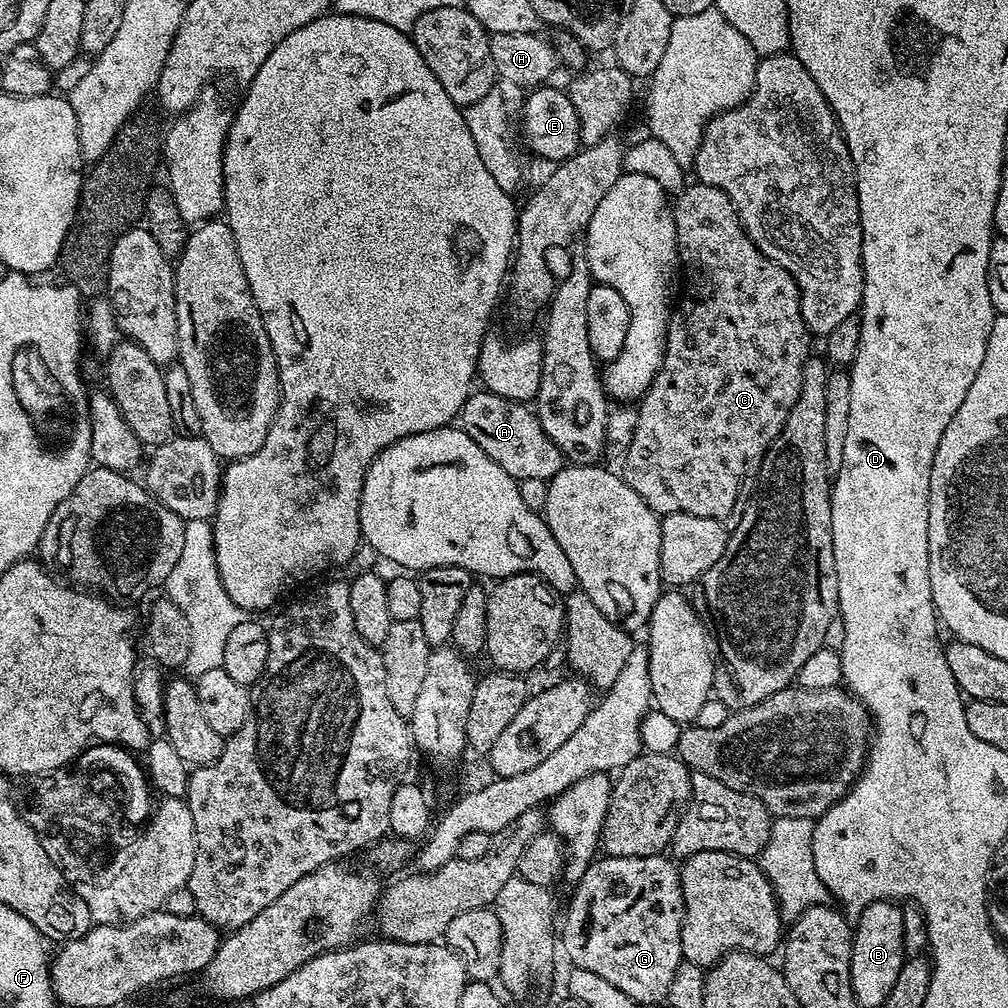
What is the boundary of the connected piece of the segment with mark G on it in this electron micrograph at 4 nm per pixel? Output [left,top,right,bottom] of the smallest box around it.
[562,854,684,1005]

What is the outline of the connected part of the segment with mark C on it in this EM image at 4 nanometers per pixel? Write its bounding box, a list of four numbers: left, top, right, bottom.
[622,182,810,529]

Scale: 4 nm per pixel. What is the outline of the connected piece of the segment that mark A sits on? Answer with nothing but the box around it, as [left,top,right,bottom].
[458,390,566,482]

